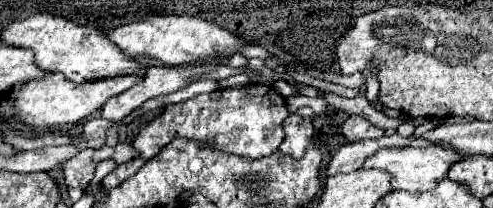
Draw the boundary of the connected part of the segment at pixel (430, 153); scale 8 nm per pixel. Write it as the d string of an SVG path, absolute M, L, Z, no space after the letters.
M438 145L428 147L398 147L398 149L380 149L378 153L366 157L362 169L382 169L392 175L392 189L396 191L428 191L434 189L434 185L446 177L452 163L458 161L460 155L450 153L448 149L442 149Z

